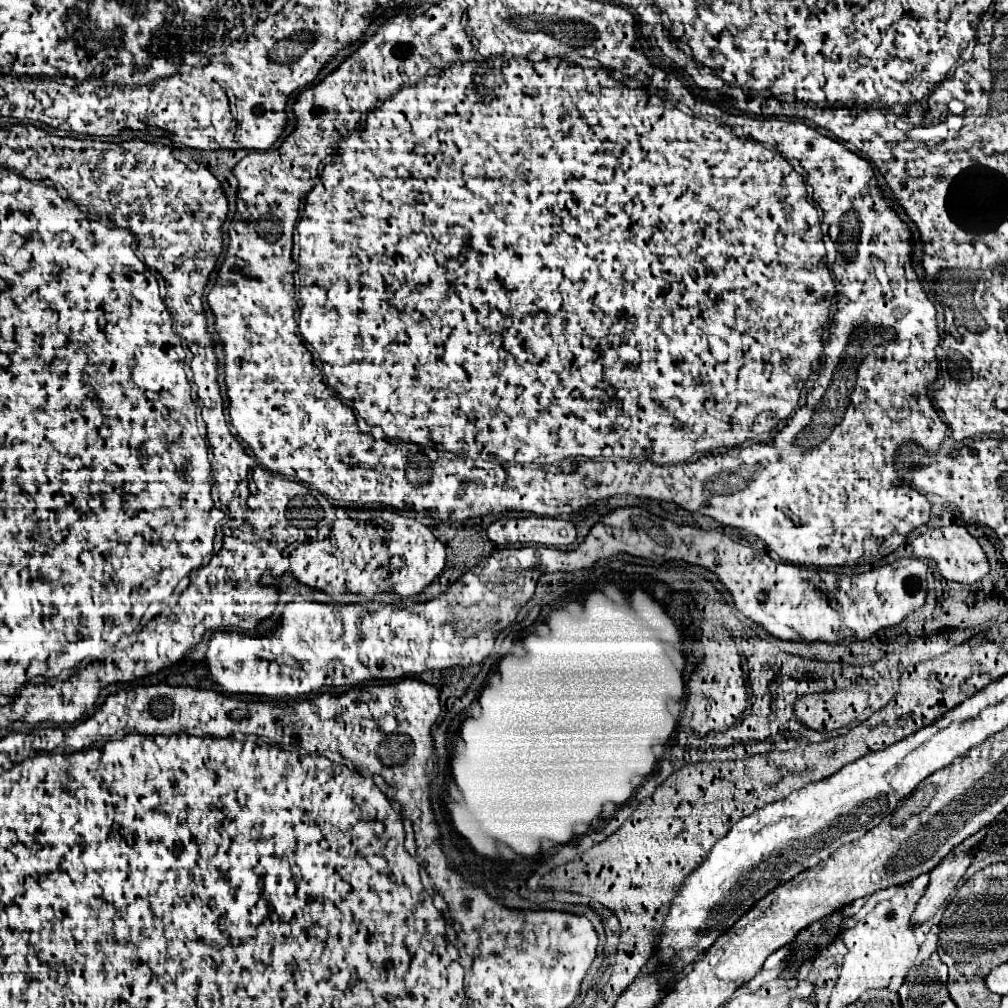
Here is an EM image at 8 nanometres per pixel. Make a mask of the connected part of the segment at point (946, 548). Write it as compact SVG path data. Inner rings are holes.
M963 525L929 529L925 535L915 537L911 545L913 545L913 553L917 557L925 557L929 561L935 561L939 573L947 581L957 581L957 583L969 585L969 583L981 581L989 573L989 561L987 561L983 547L977 543L977 539Z

